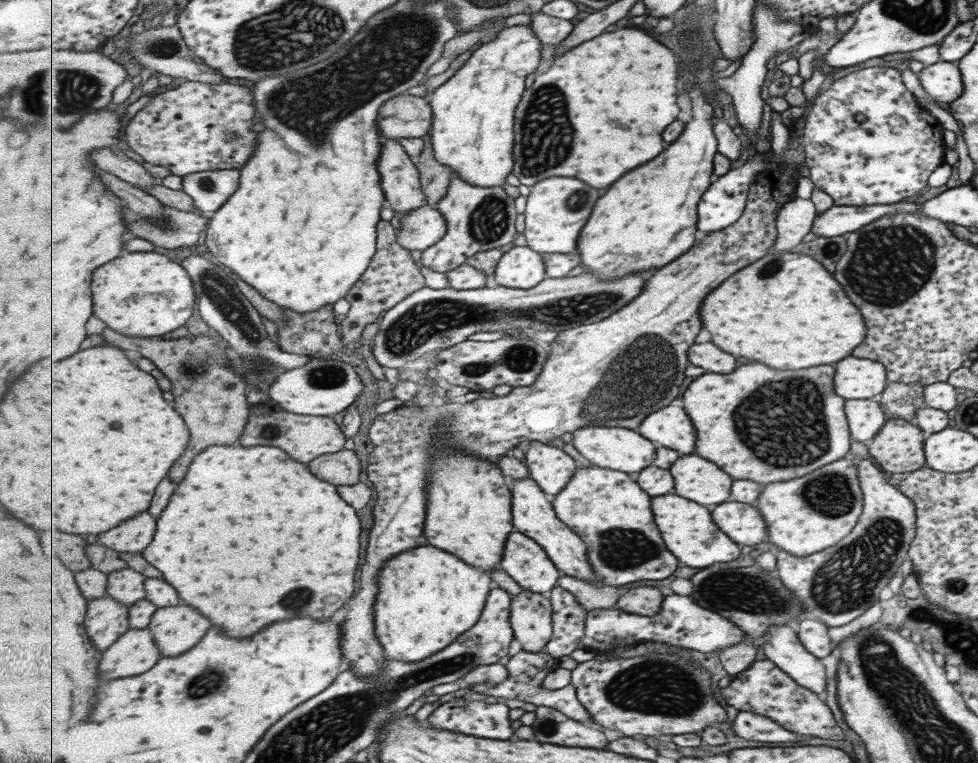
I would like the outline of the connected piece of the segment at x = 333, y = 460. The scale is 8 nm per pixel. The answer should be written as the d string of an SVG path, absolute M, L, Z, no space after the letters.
M352 449L323 454L312 460L309 466L313 474L337 486L361 483L361 460Z

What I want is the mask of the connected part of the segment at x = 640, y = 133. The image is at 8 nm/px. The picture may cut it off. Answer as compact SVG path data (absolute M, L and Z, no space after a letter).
M625 28L625 30L617 30L617 32L609 32L609 34L601 34L589 42L583 42L581 46L569 50L563 58L557 58L553 62L553 68L549 68L545 74L537 76L535 84L524 93L519 108L516 112L516 145L514 148L514 165L513 174L518 178L520 184L528 187L535 186L542 179L551 178L551 176L581 178L585 182L589 182L589 186L593 188L609 188L611 184L615 184L619 178L623 178L627 172L635 170L637 166L657 158L663 150L665 150L665 140L663 140L663 132L667 130L669 124L673 124L679 114L679 60L675 56L673 50L669 50L667 46L659 44L655 38L651 38L647 32L638 28Z

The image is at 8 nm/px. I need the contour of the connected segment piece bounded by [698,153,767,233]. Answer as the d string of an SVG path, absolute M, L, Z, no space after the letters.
M756 153L744 165L737 169L731 169L713 182L713 186L710 186L709 190L705 192L698 206L699 230L707 233L717 232L735 224L743 216L748 204L749 188L751 188L755 176L767 166L767 161L763 160L765 160L765 155Z

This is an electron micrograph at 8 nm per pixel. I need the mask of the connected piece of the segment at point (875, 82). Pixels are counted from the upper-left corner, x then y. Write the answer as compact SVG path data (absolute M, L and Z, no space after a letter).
M871 66L863 68L857 72L844 75L843 78L832 82L831 86L817 94L813 100L813 105L807 113L806 123L804 127L803 144L807 154L806 166L809 171L809 180L813 183L813 187L825 192L832 198L835 206L874 206L889 205L903 201L907 196L914 196L921 188L926 185L927 176L943 163L944 143L942 132L943 129L937 120L929 115L929 113L921 108L916 102L916 98L907 91L902 84L900 72L893 70L891 67Z

